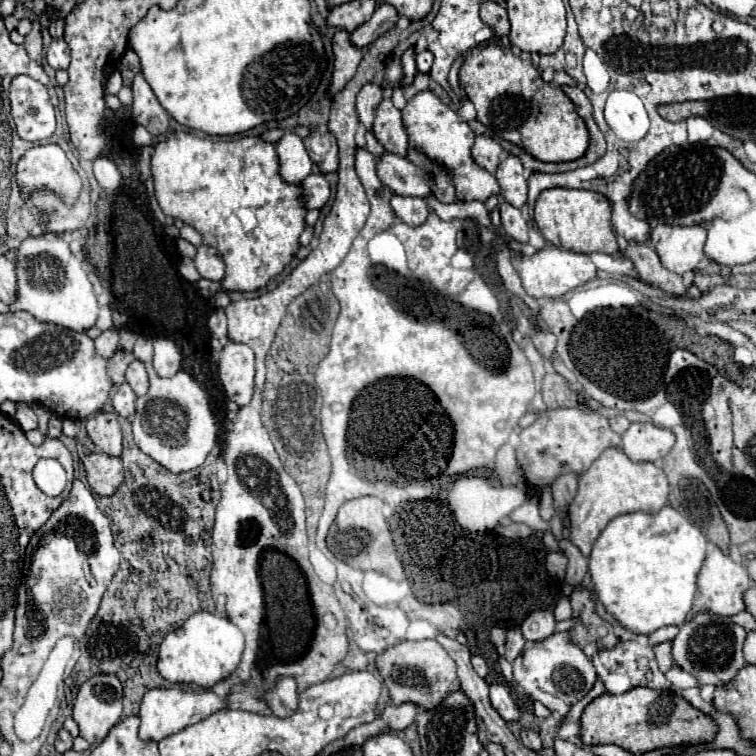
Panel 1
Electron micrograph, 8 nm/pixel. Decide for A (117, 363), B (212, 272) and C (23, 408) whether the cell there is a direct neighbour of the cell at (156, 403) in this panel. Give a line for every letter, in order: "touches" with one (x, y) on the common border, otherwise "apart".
A: apart
B: apart
C: apart

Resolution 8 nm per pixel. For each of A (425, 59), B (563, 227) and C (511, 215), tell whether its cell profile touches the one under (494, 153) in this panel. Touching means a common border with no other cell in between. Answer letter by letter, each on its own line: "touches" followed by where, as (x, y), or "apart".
A: apart
B: apart
C: apart

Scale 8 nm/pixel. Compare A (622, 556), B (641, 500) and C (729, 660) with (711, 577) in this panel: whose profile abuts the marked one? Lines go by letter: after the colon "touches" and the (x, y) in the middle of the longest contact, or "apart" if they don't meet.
A: touches (697, 583)
B: apart
C: touches (711, 612)

